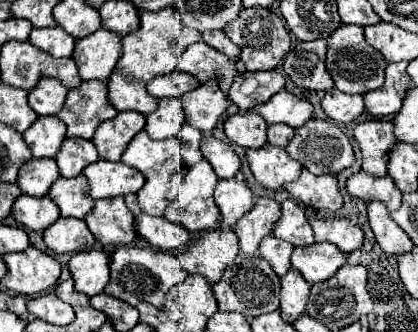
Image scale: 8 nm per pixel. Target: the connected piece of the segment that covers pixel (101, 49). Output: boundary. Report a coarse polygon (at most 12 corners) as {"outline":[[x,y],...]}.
{"outline":[[98,29],[72,53],[84,81],[108,79],[120,35]]}

